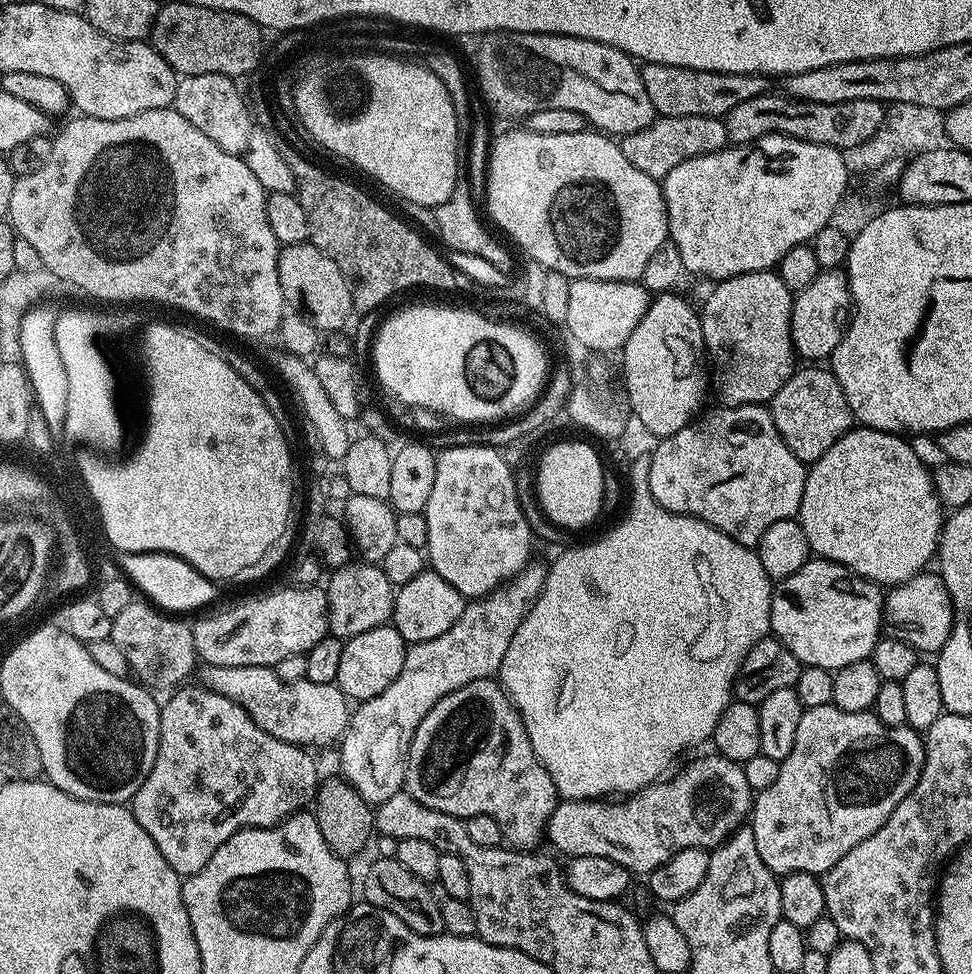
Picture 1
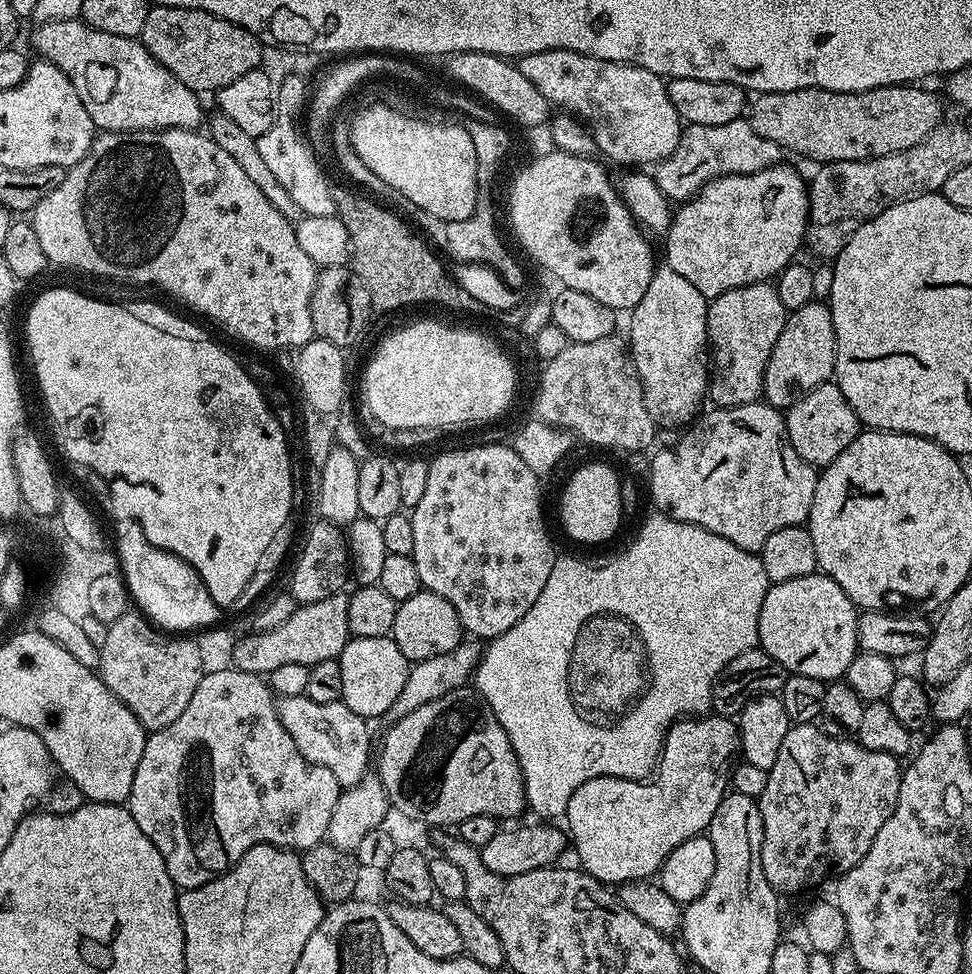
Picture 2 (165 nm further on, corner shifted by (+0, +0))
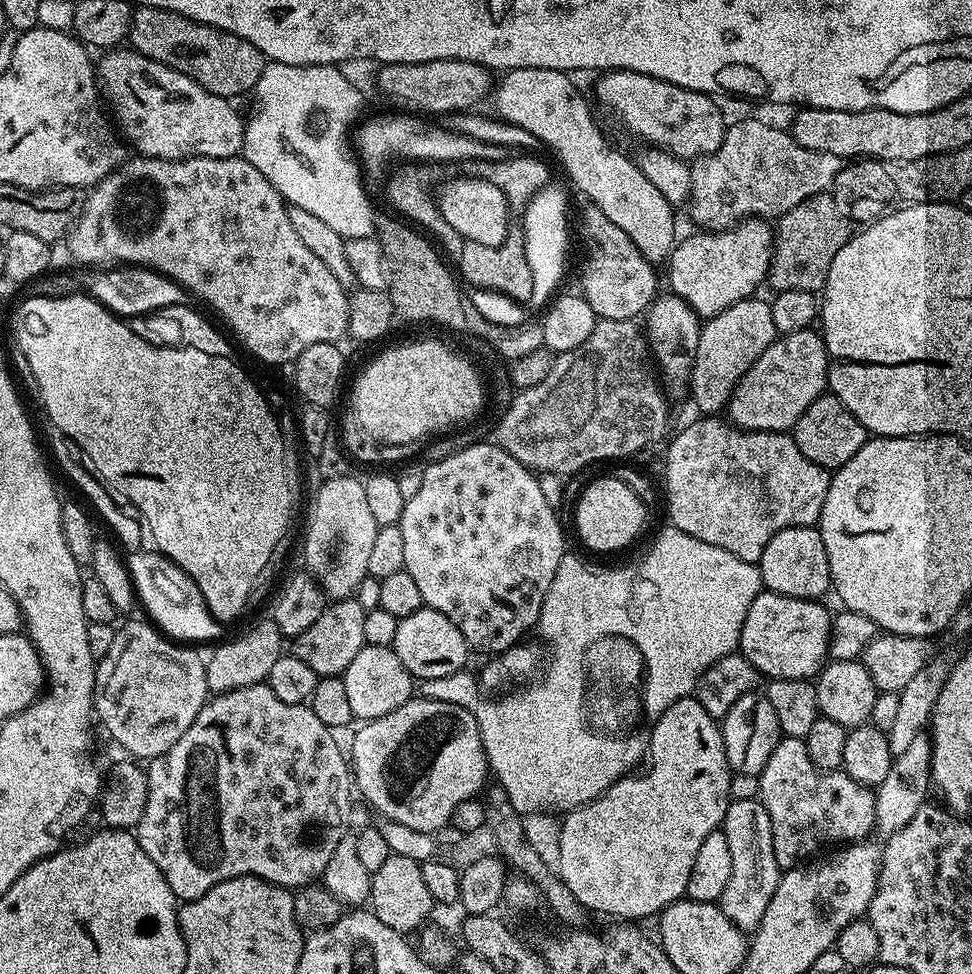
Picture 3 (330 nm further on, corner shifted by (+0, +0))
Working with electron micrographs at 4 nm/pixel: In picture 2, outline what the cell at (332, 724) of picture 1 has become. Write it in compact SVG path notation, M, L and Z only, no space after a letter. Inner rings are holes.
M281 696L278 700L280 721L292 738L294 746L308 764L321 764L338 778L341 789L347 790L369 775L368 724L365 717L354 714L343 702L314 702L309 696Z

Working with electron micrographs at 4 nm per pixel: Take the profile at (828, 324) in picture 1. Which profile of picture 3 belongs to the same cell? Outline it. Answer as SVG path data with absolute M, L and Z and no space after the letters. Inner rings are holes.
M803 328L783 333L762 350L762 358L738 382L728 399L727 419L748 432L788 432L806 414L806 406L825 395L829 363L828 348L819 331Z

